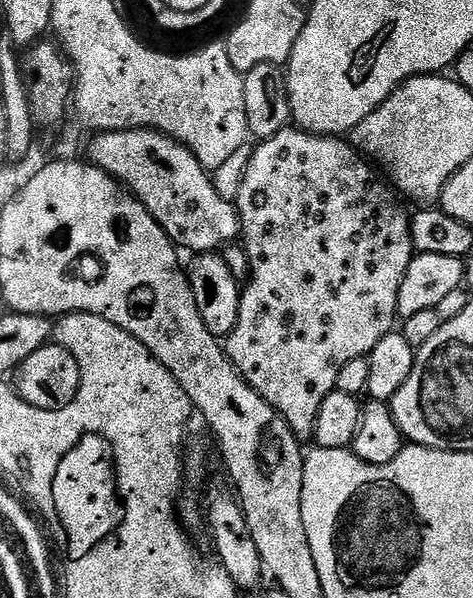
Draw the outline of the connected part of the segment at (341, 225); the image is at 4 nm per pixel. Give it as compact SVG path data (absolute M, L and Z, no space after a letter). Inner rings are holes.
M287 127L280 130L275 137L269 137L267 141L254 145L248 171L244 171L244 183L240 183L236 204L238 218L242 224L240 241L241 244L246 244L246 261L250 264L250 282L247 285L245 282L241 290L236 325L230 336L225 338L224 348L226 356L234 362L240 375L273 409L278 410L299 439L313 438L316 415L320 415L320 403L324 403L324 399L328 399L332 390L338 388L340 370L344 363L357 357L369 357L376 343L380 343L380 339L391 333L396 325L400 283L408 271L410 260L416 255L410 234L411 214L405 213L398 206L399 198L392 192L391 186L385 180L378 181L377 176L379 177L379 174L372 168L371 162L363 157L349 140L341 136L321 137L319 133Z

